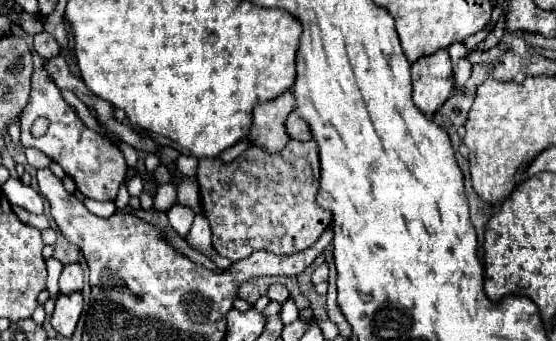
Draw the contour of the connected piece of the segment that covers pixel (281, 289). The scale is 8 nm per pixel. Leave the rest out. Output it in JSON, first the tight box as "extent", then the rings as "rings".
{"extent":[267,284,289,304],"rings":[[[273,284],[273,286],[269,286],[267,296],[269,296],[271,300],[275,300],[275,302],[283,304],[283,302],[289,298],[289,290],[287,290],[283,284]]]}

